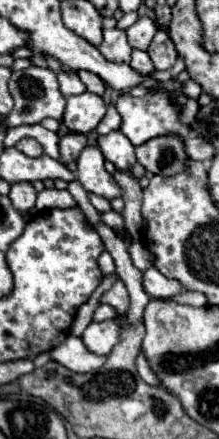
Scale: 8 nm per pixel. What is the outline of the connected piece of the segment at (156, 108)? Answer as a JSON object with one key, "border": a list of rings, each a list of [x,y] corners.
{"border":[[[158,90],[158,92],[148,92],[142,98],[134,98],[128,92],[124,92],[118,102],[116,102],[116,110],[122,116],[122,126],[120,132],[128,136],[128,140],[134,146],[140,146],[156,136],[180,136],[180,140],[184,140],[190,134],[190,128],[182,122],[178,122],[178,114],[182,112],[182,106],[178,108],[178,104],[172,100],[172,96],[166,90]]]}

